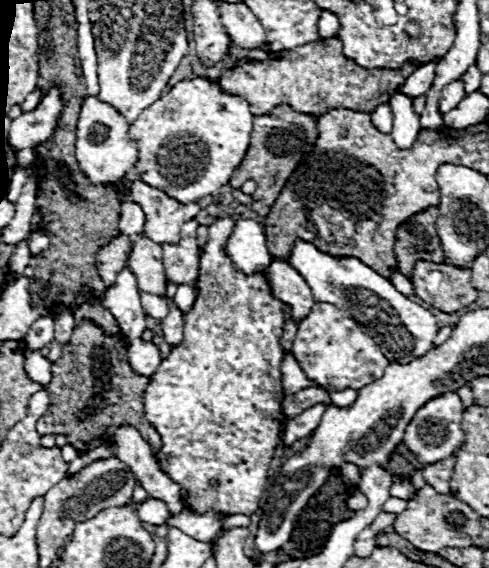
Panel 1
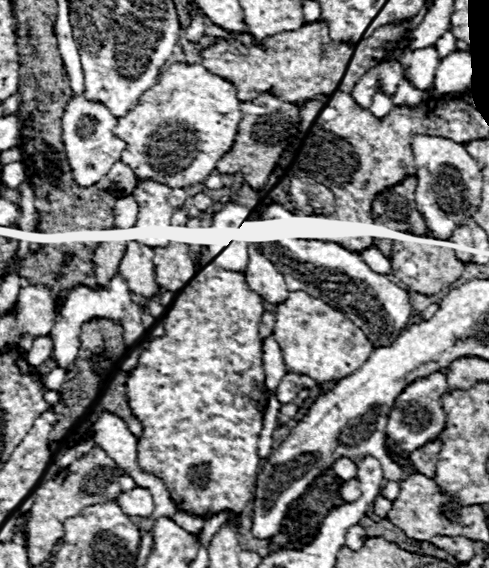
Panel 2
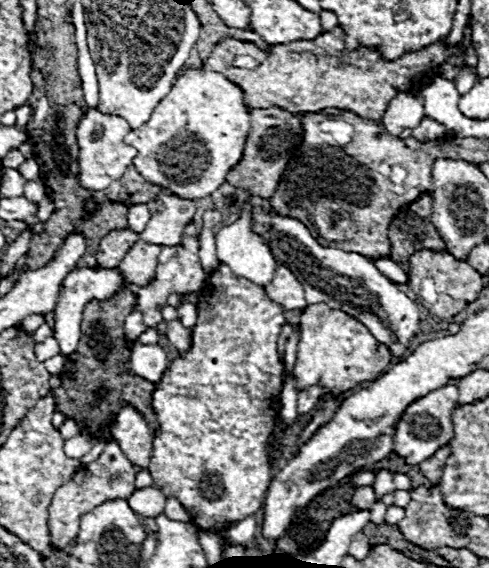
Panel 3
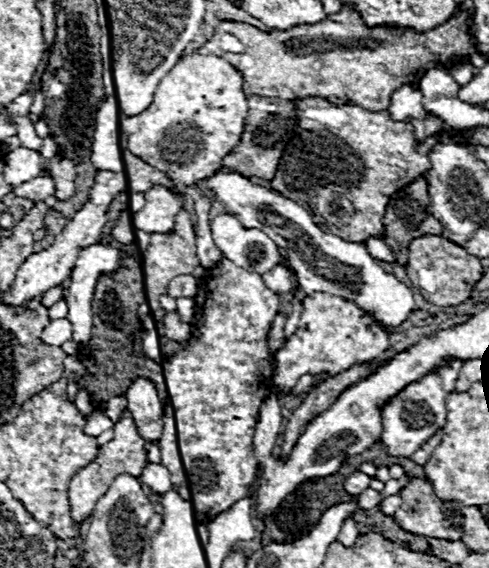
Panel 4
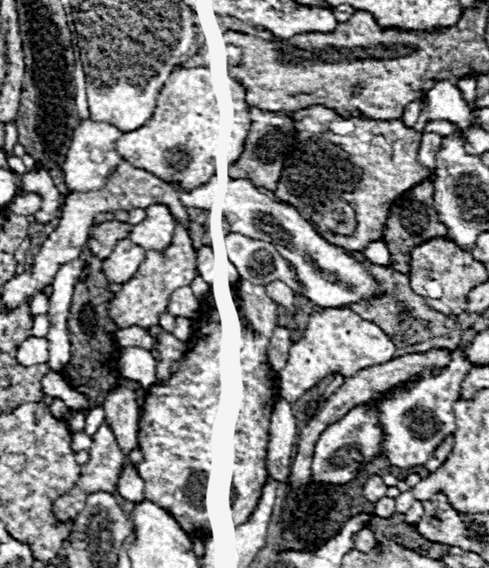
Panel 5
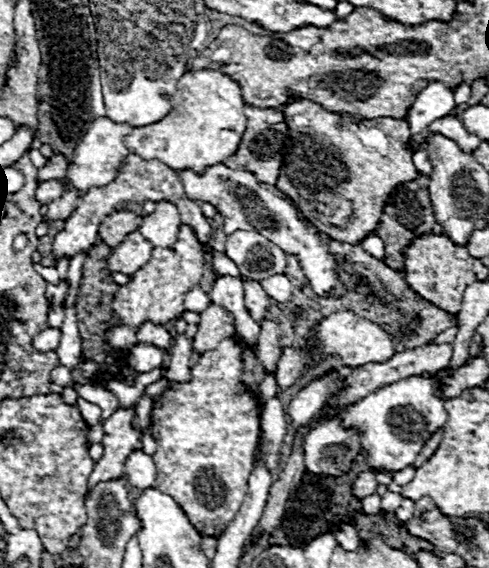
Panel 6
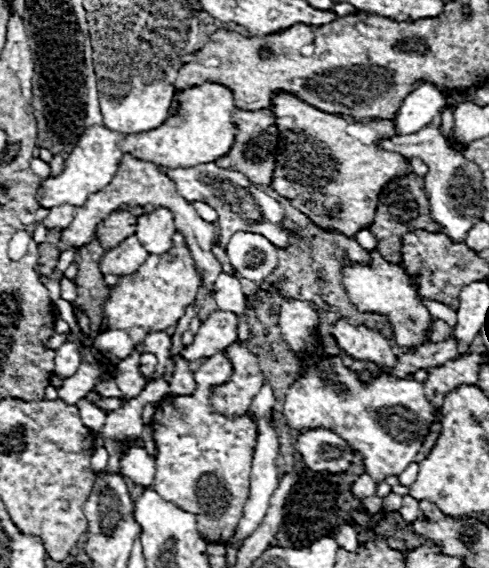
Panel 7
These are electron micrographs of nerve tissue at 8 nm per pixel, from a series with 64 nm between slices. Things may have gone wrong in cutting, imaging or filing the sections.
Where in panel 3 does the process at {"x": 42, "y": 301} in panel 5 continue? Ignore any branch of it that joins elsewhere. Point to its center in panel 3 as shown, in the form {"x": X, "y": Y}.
{"x": 31, "y": 323}

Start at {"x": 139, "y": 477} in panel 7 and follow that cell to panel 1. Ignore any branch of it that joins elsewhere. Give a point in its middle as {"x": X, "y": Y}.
{"x": 152, "y": 511}

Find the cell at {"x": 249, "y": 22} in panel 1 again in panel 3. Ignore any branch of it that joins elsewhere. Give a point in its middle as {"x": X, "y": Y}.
{"x": 226, "y": 0}

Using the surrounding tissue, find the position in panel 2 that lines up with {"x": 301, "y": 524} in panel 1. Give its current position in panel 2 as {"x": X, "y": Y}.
{"x": 293, "y": 516}

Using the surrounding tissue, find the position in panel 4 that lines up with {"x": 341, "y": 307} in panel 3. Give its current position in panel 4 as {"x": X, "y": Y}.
{"x": 339, "y": 295}

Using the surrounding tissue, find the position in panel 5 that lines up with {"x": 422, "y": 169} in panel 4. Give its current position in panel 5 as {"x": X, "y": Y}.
{"x": 430, "y": 179}

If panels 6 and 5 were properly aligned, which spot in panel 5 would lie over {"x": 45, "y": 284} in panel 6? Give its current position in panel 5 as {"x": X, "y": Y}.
{"x": 33, "y": 291}

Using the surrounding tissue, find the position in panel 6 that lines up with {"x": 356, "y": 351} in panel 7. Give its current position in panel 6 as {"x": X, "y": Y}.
{"x": 357, "y": 349}

